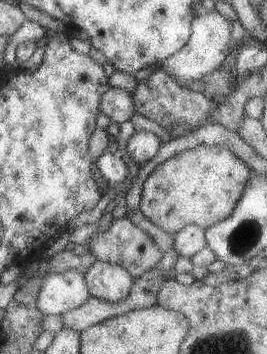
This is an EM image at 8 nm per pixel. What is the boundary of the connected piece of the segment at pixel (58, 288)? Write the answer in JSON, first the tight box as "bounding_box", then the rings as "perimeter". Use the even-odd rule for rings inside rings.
{"bounding_box":[36,269,89,316],"perimeter":[[[75,269],[56,274],[48,272],[41,280],[36,306],[43,315],[60,316],[79,307],[89,297],[81,272]]]}

